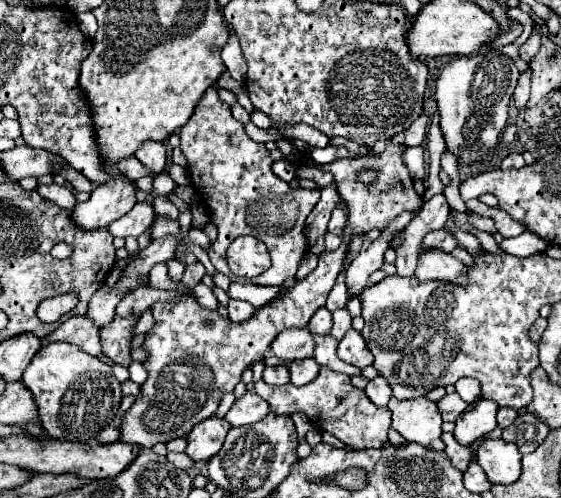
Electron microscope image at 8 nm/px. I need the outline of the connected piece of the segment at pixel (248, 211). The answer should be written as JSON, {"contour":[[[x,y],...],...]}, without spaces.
{"contour":[[[215,87],[201,97],[179,137],[191,183],[199,197],[203,197],[209,221],[219,229],[217,241],[207,251],[213,267],[231,281],[239,281],[241,277],[229,271],[225,251],[235,237],[255,235],[269,247],[271,267],[263,273],[263,279],[253,279],[253,285],[283,285],[293,279],[307,249],[303,227],[307,215],[319,201],[319,189],[291,189],[281,181],[271,171],[273,159],[265,143],[257,143],[245,135],[245,125],[233,119],[231,107],[219,99]]]}

